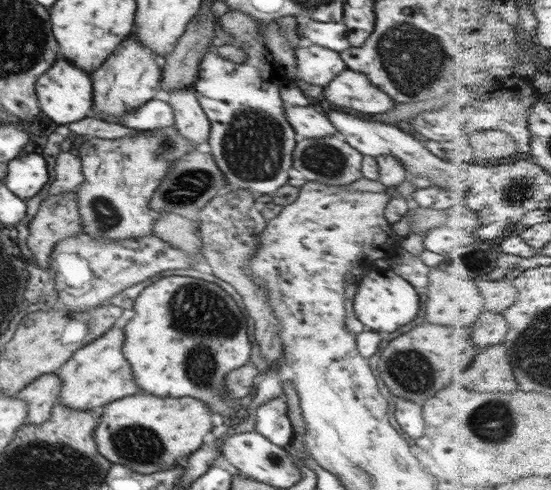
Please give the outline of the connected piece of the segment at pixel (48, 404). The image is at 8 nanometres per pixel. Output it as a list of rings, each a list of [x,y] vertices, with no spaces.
[[[56,373],[40,375],[38,379],[21,389],[16,396],[28,405],[28,415],[23,426],[44,423],[50,418],[52,408],[58,403],[62,383]]]

